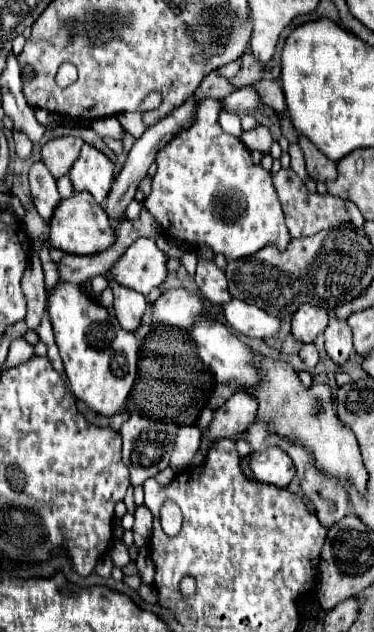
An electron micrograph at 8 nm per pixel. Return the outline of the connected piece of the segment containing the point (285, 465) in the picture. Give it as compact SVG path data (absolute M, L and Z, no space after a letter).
M271 447L265 453L251 453L249 467L261 483L271 483L285 489L295 477L295 465L281 447Z

